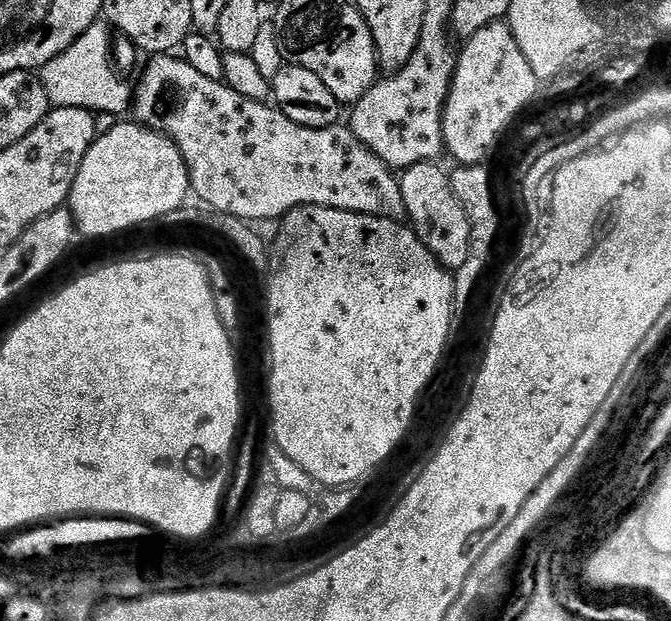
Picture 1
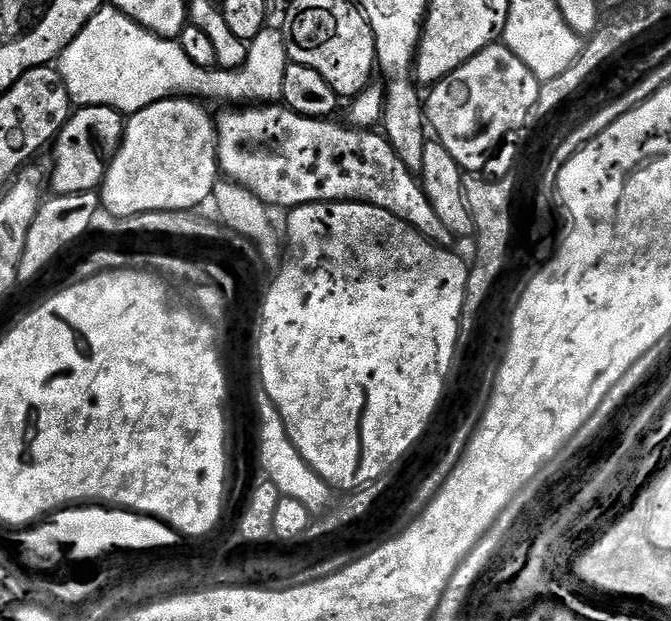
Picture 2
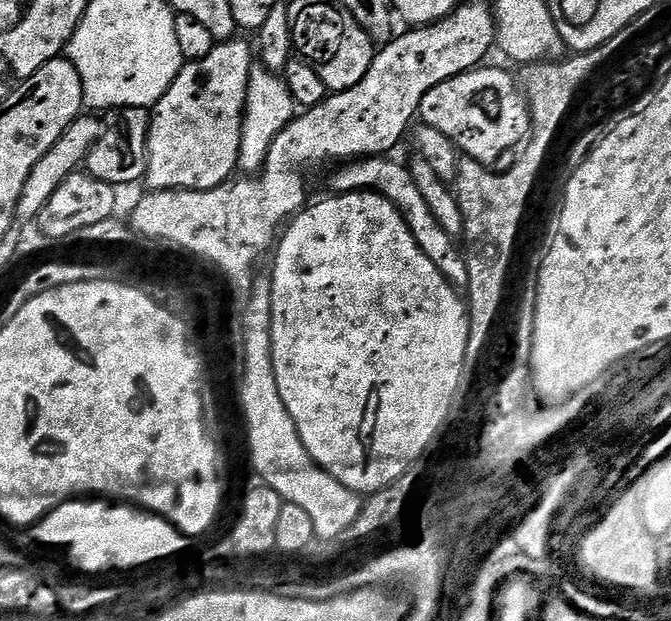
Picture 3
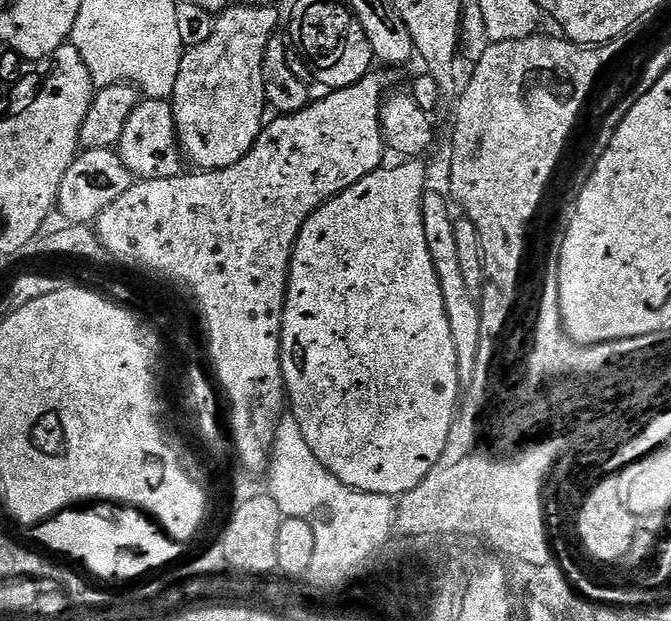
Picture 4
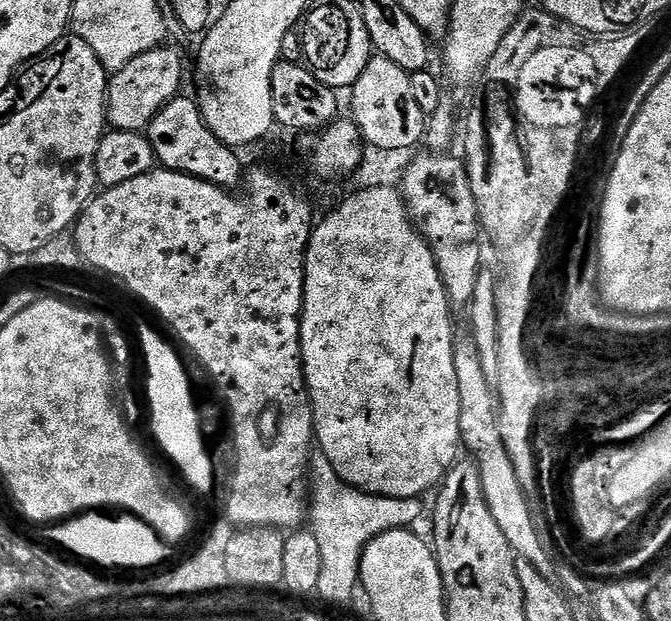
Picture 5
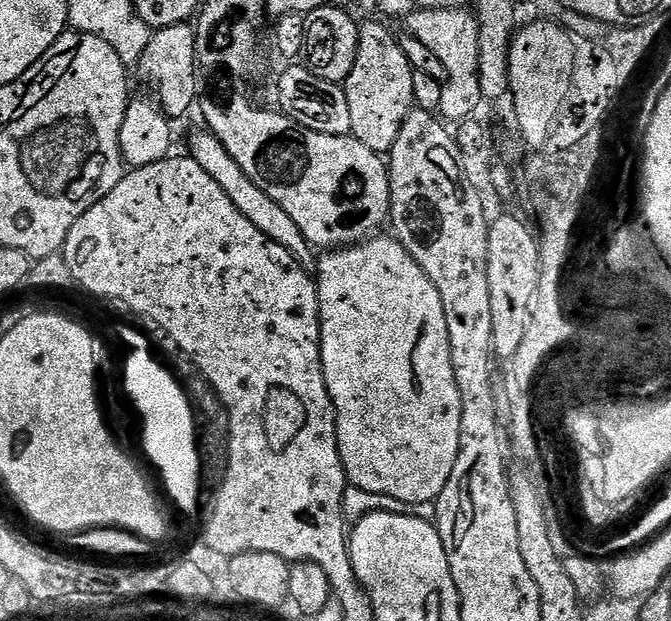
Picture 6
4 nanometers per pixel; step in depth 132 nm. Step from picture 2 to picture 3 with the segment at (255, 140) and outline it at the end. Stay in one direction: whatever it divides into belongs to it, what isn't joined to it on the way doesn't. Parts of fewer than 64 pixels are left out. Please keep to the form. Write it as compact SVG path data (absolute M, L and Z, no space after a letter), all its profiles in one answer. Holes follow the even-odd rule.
M374 156L357 158L337 168L340 169L332 176L331 191L333 193L343 194L375 190L381 196L387 196L389 202L404 216L404 221L407 222L409 230L414 234L422 254L426 254L426 258L430 258L430 262L434 262L434 266L438 266L438 270L451 282L453 288L457 290L467 289L470 274L468 273L468 261L465 253L454 237L446 234L446 230L442 230L442 226L438 226L438 221L434 219L434 213L430 210L430 206L426 206L426 198L422 198L418 186L414 186L414 178L405 165L403 168L402 165L395 164L392 158Z

